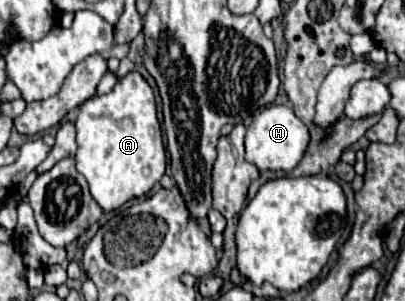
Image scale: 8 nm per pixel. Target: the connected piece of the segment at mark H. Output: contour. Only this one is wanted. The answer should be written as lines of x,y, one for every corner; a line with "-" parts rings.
268,105
248,127
246,131
246,161
254,163
260,171
272,169
272,171
292,171
306,147
310,143
308,127
294,115
294,111
286,105

